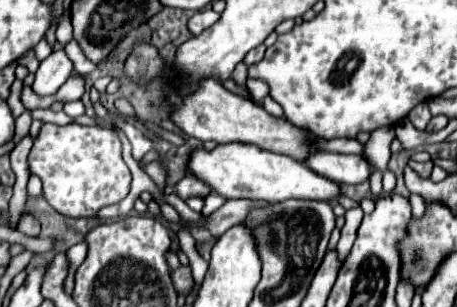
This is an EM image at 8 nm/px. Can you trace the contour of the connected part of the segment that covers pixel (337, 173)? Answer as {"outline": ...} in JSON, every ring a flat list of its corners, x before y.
{"outline":[[322,153,310,157,310,163,306,163,312,171,318,175,324,175,336,183,348,183,348,185,360,185,370,179,374,167,368,163,364,155,342,155,342,153]]}

